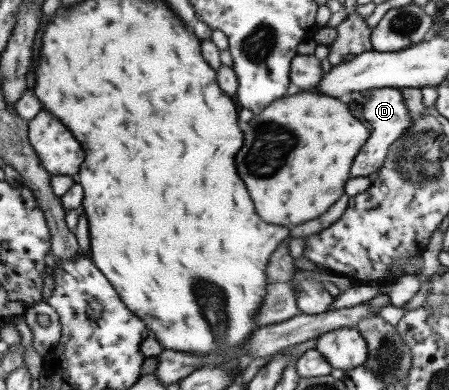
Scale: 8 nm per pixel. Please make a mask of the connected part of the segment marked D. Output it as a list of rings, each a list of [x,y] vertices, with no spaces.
[[[381,87],[366,91],[355,91],[348,99],[353,109],[354,115],[366,127],[369,127],[369,141],[362,147],[362,151],[358,153],[358,159],[354,159],[354,167],[352,167],[352,175],[354,177],[368,177],[384,165],[385,159],[389,157],[389,151],[392,150],[398,139],[404,137],[413,124],[414,119],[410,115],[410,111],[406,109],[406,101],[402,97],[402,91],[396,87]]]

